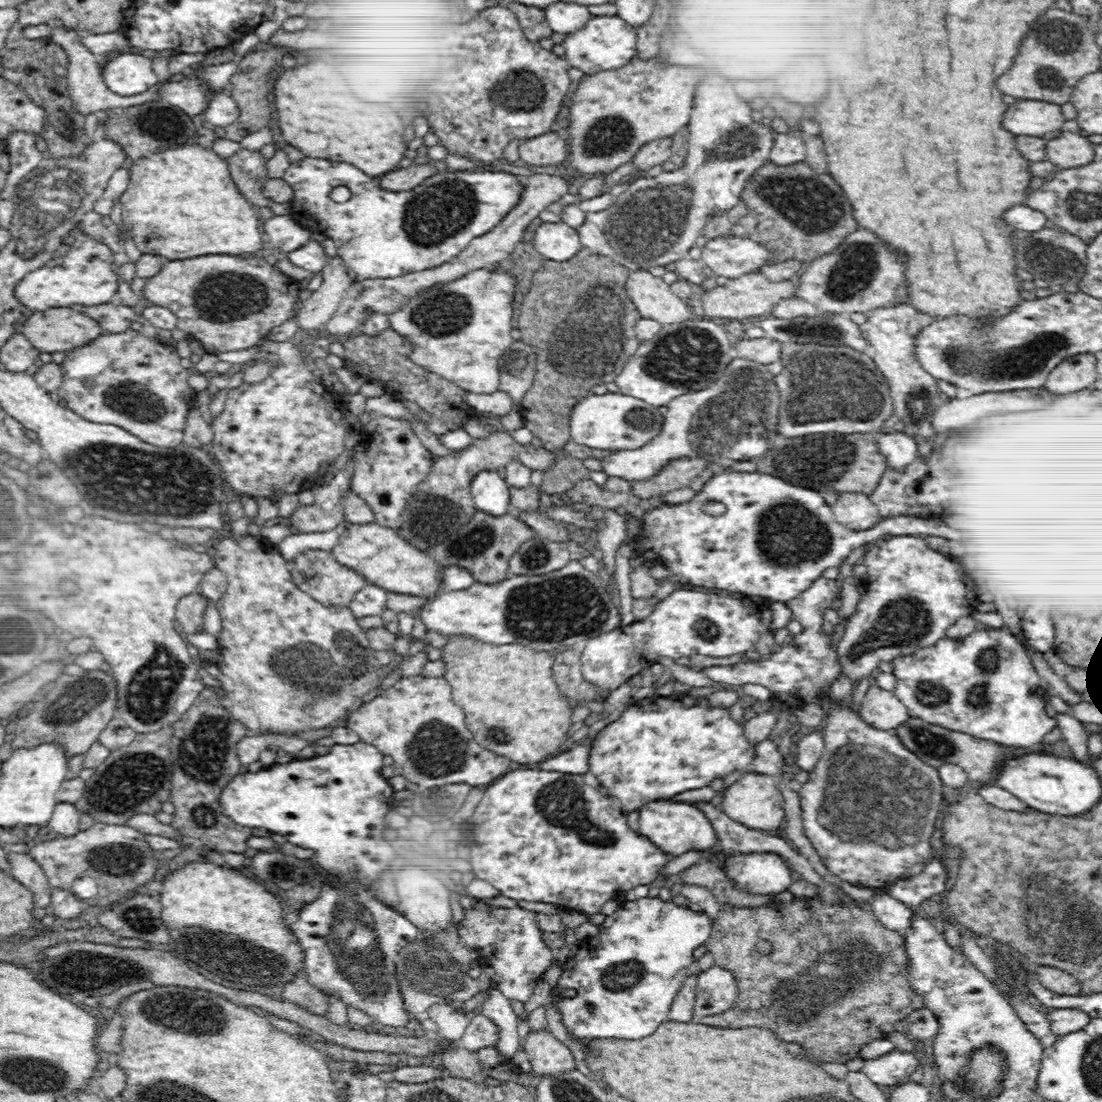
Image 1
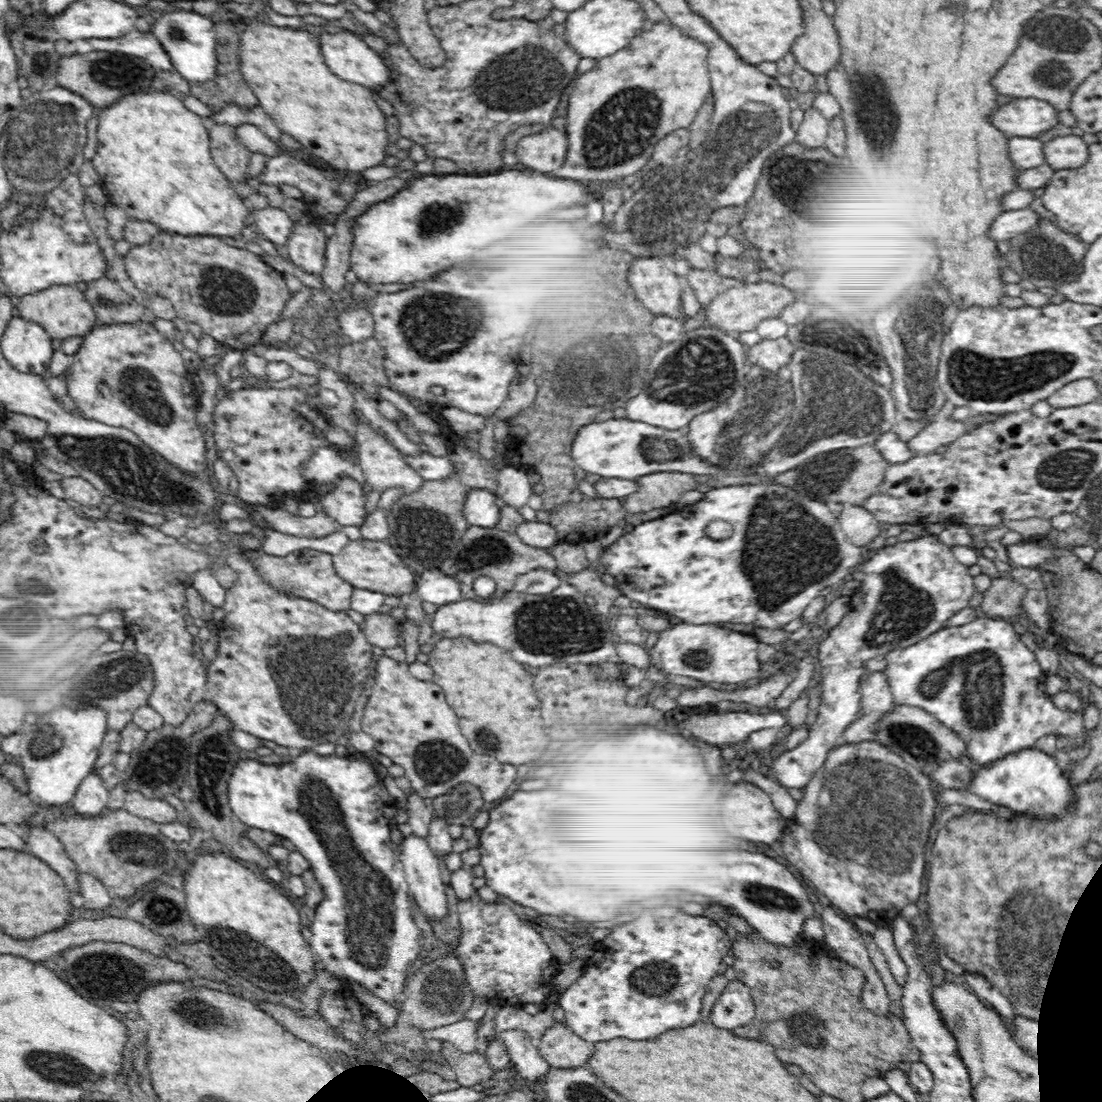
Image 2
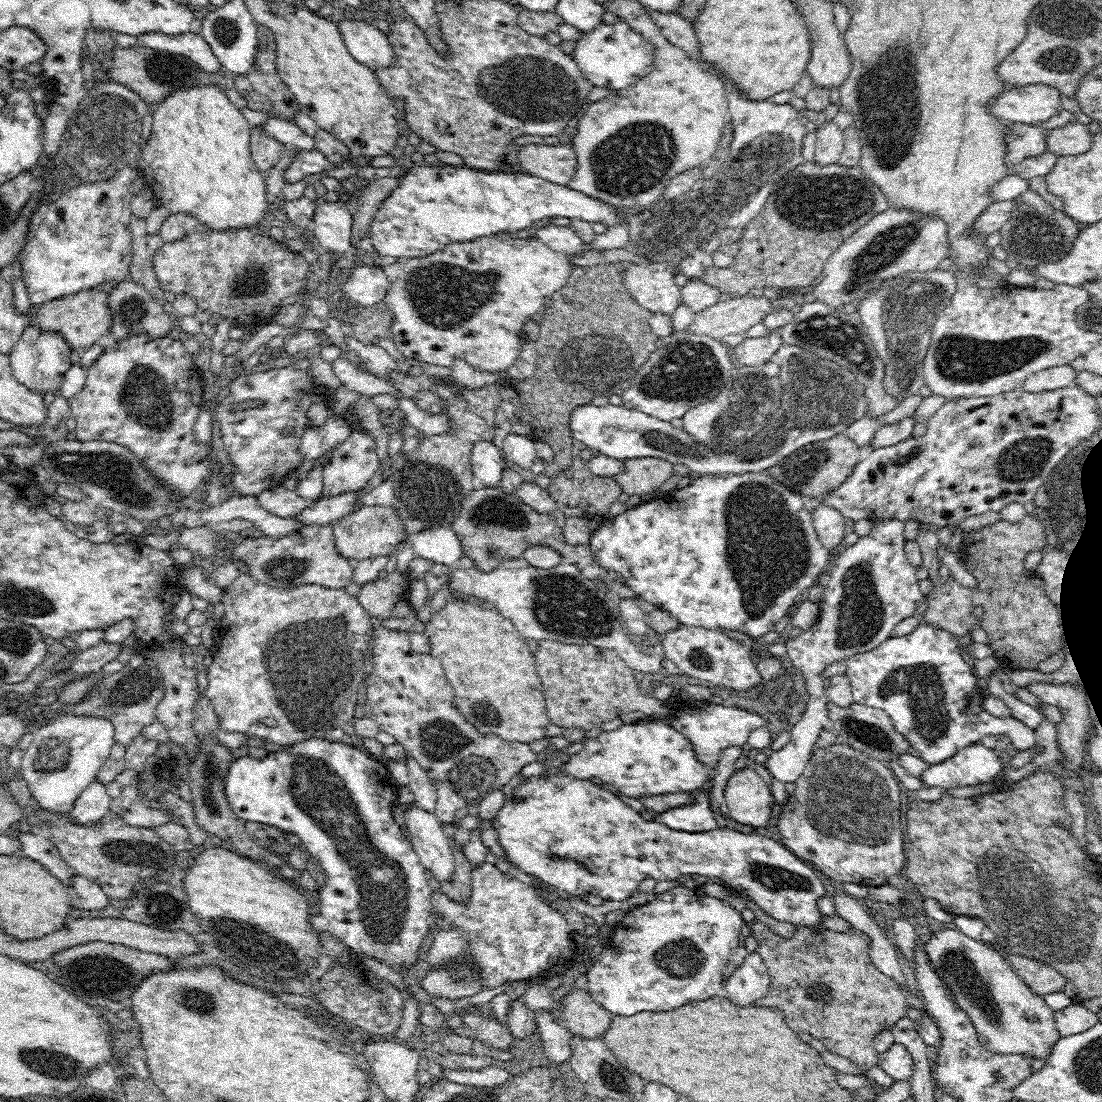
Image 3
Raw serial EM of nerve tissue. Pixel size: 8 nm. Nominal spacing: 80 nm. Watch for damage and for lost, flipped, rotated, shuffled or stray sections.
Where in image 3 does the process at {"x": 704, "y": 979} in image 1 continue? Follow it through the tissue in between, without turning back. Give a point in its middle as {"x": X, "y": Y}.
{"x": 750, "y": 983}

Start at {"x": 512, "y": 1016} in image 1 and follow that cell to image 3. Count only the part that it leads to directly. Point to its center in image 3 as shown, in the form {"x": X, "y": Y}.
{"x": 557, "y": 1043}

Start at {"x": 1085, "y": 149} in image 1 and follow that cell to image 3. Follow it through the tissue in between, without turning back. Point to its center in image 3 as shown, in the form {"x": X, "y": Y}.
{"x": 1076, "y": 139}

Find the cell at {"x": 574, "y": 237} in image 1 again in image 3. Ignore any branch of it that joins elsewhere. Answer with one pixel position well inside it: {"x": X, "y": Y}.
{"x": 561, "y": 239}

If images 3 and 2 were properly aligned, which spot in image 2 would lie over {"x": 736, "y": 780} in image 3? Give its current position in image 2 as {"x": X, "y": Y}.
{"x": 736, "y": 791}

